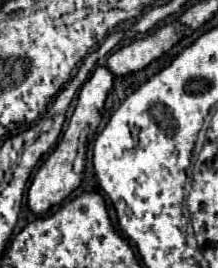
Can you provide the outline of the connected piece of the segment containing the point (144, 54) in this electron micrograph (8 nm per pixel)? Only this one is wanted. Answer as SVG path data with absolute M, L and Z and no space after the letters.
M166 24L160 30L156 30L154 34L138 38L132 44L110 54L106 68L114 76L126 76L126 74L144 70L150 62L164 56L180 40L180 36L182 34L174 28L174 24Z

